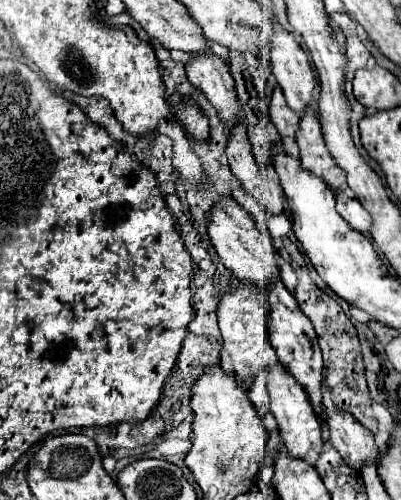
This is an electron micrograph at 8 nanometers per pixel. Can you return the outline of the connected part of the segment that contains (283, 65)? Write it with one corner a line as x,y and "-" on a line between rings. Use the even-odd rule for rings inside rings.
279,22
273,24
269,46
271,70
287,98
287,104
293,112
303,114
315,102
315,76
309,58
303,48
293,40
293,36
281,28

